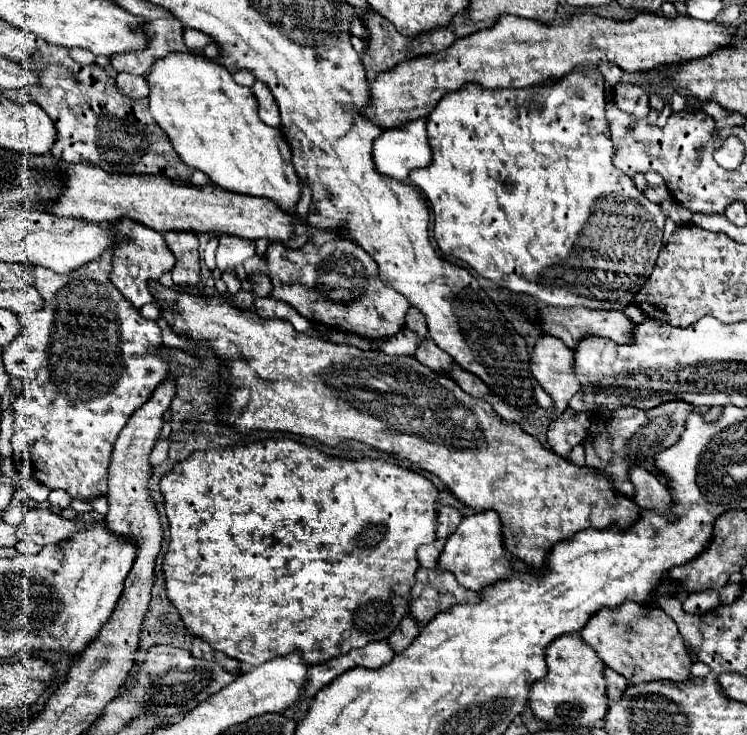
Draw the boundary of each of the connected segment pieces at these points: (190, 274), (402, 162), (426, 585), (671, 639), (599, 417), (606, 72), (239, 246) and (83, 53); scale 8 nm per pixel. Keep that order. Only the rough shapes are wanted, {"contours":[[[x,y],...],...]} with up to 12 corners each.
{"contours":[[[183,231],[163,235],[177,263],[171,271],[181,287],[199,283],[199,243]],[[425,119],[385,129],[375,169],[405,181],[431,163]],[[417,571],[409,613],[425,625],[457,603],[481,603],[453,573]],[[633,601],[579,635],[631,685],[683,681],[693,663],[673,619]],[[681,399],[649,411],[597,409],[587,467],[633,499],[631,467],[653,457],[679,441],[689,413],[713,423],[723,407]],[[599,63],[599,71],[611,87],[623,73],[615,63]],[[221,235],[217,267],[237,269],[255,255],[255,243]],[[71,49],[71,57],[81,65],[95,61],[87,49]]]}

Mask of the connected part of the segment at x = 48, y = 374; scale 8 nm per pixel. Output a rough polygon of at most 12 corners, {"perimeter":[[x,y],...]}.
{"perimeter":[[57,275],[3,347],[13,463],[107,497],[115,439],[169,373],[109,281]]}

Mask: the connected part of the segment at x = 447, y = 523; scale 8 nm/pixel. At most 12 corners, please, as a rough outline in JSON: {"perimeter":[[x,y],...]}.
{"perimeter":[[439,507],[437,537],[449,537],[463,515],[455,507]]}

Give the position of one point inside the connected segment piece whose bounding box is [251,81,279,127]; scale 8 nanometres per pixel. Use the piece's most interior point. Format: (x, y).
(268, 111)

